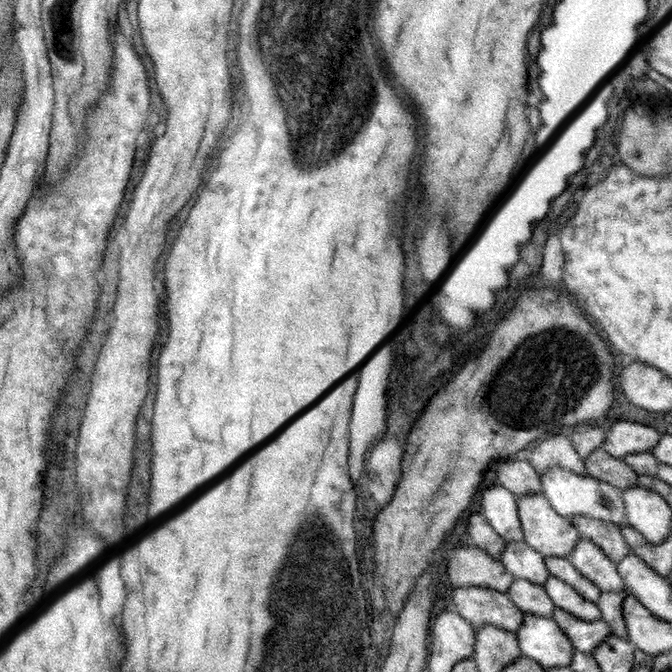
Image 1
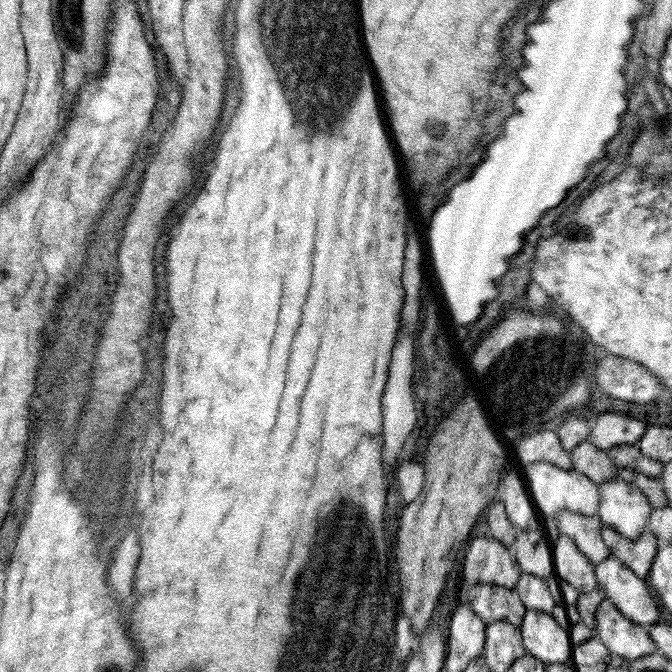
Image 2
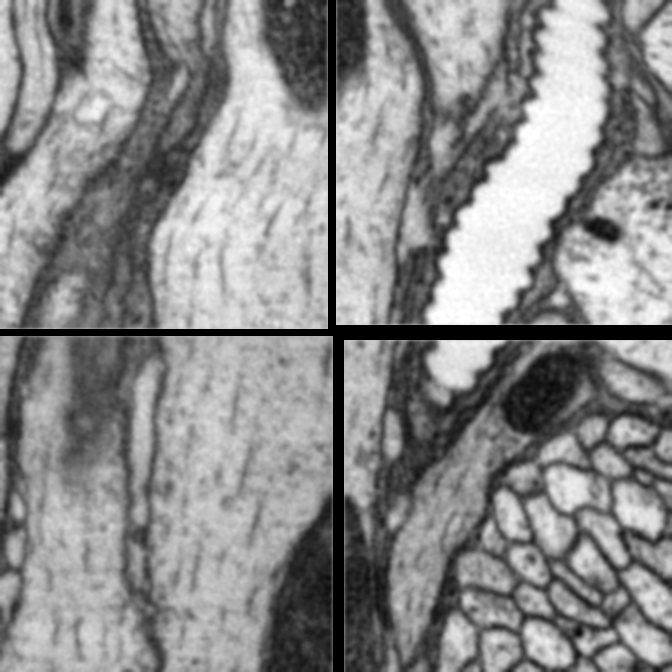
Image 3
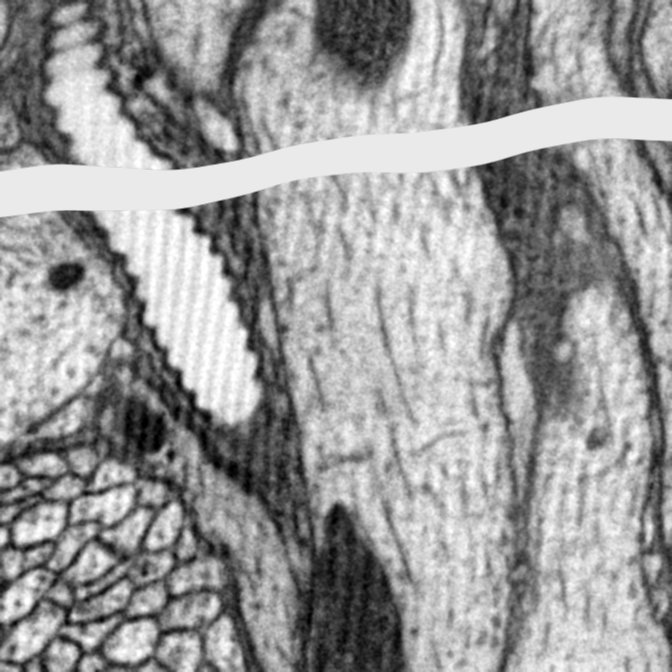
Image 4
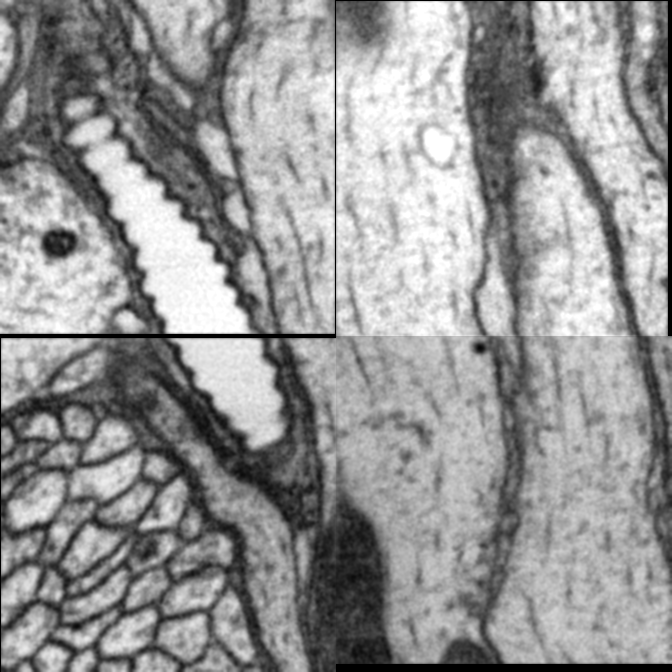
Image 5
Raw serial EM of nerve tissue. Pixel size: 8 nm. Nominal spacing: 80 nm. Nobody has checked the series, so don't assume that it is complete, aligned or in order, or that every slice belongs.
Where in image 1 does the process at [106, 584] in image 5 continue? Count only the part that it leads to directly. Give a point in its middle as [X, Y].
[564, 596]

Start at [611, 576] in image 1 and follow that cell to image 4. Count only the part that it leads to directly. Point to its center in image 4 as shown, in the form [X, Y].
[96, 559]

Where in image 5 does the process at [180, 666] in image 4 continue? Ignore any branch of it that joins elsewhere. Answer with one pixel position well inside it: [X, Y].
[187, 636]

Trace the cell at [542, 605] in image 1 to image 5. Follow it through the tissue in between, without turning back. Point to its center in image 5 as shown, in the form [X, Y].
[148, 588]

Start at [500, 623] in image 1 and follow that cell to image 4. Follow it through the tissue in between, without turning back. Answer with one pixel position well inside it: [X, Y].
[195, 611]

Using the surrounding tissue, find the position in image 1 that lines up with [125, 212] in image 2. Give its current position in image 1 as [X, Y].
[127, 216]

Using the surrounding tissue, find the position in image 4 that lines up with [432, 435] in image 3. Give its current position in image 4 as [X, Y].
[245, 446]

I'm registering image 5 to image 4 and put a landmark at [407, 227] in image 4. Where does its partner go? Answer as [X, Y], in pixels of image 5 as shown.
[398, 191]

